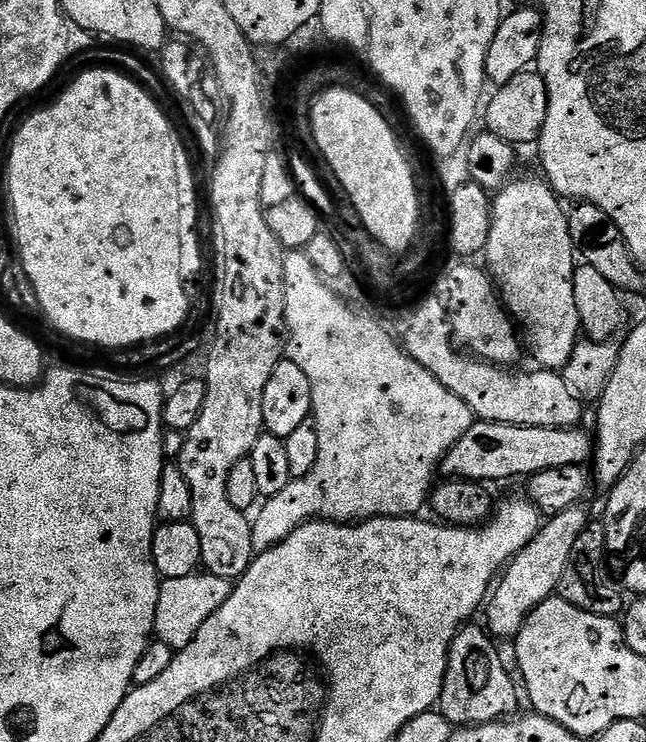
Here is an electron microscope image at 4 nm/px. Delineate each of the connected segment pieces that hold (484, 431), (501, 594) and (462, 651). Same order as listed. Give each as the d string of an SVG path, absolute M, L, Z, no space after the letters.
M474 422L466 434L448 451L442 461L443 475L457 480L508 480L511 476L527 478L542 470L565 468L571 464L587 465L594 456L594 440L583 432L583 427L575 428L543 428L542 426L514 426L513 424L490 424Z
M580 506L567 508L556 516L547 517L539 534L503 569L494 591L486 601L486 628L493 637L504 642L511 641L522 630L529 614L539 604L557 595L562 570L566 570L566 562L570 562L570 550L574 550L578 534L582 534L584 527L590 523L590 516L582 509Z
M476 622L465 624L448 651L446 678L438 711L453 726L495 724L511 717L517 711L515 708L518 707L518 686L502 667L502 658L498 658L496 649L497 641L481 625L480 628Z

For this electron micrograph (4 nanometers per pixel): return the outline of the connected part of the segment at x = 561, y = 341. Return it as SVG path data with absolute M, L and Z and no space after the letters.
M513 179L495 193L492 202L492 225L486 249L487 271L498 285L504 307L522 333L522 344L544 370L562 370L570 362L582 336L578 306L574 302L572 275L578 267L578 256L572 247L568 229L568 212L551 184L540 180Z

